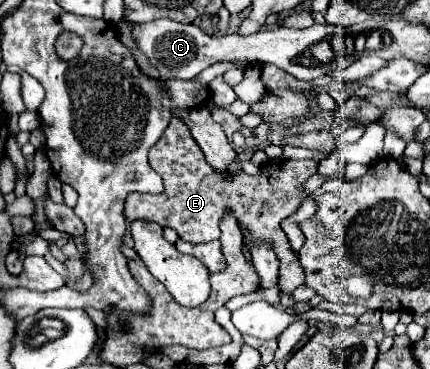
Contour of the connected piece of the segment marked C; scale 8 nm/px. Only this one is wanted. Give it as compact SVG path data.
M160 18L154 22L146 22L146 24L134 24L132 26L132 36L136 38L136 46L142 48L142 52L148 56L148 62L152 62L152 66L158 68L158 72L162 74L162 78L182 78L182 80L190 80L194 76L198 76L204 68L216 64L216 62L234 62L234 60L258 60L258 62L270 62L276 64L278 68L286 70L288 74L292 74L298 80L316 80L318 76L330 74L330 70L336 68L346 68L352 62L352 56L346 56L342 60L336 60L336 66L330 64L320 64L312 52L310 46L322 42L322 40L330 40L330 30L332 26L320 26L314 24L310 28L304 30L294 30L294 28L278 28L278 30L260 30L258 34L252 36L238 36L238 34L226 34L226 36L208 36L204 34L198 26L194 24L180 24L176 20L168 20L168 18Z

